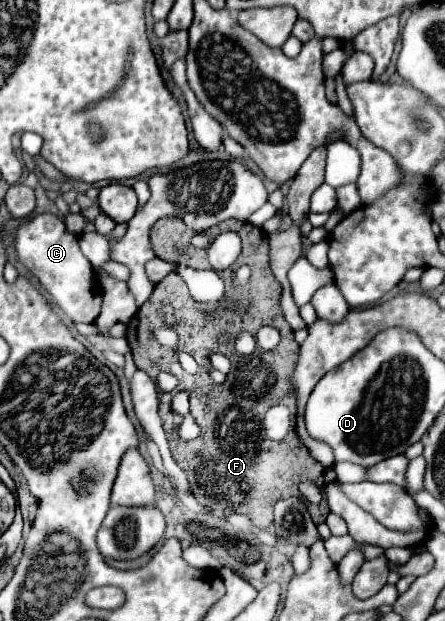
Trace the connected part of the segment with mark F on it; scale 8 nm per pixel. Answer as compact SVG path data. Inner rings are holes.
M239 222L239 236L243 240L243 252L237 262L243 262L251 268L251 282L239 294L239 302L245 300L251 304L249 318L241 318L239 314L235 314L233 322L220 322L212 318L211 312L221 306L195 302L185 282L173 271L155 285L151 298L127 324L127 340L133 344L133 350L135 346L143 350L143 358L137 356L137 352L133 352L133 356L137 364L143 362L143 370L149 376L155 376L155 370L171 372L179 380L175 392L187 390L191 394L191 414L203 434L193 442L183 442L179 438L169 440L169 448L177 464L187 472L191 492L197 502L211 508L213 516L223 518L237 512L249 516L257 526L265 528L273 522L275 500L279 500L281 496L297 496L299 482L313 480L317 486L323 488L323 468L309 456L307 448L303 448L295 430L289 430L287 438L283 438L281 442L271 440L263 430L263 416L271 406L295 404L291 374L297 362L299 344L295 342L293 330L279 308L281 288L269 270L267 234L249 222ZM165 306L173 306L173 327L176 325L175 332L179 337L181 350L189 352L197 360L197 374L187 374L177 362L175 352L159 346L153 334L149 334L149 330L155 326L155 310L163 312ZM207 310L210 315L203 316L203 312ZM239 324L243 324L243 328L249 328L251 332L257 332L261 326L273 326L281 332L281 342L275 350L267 352L257 348L251 356L241 356L233 350L231 342L221 344L217 340L217 334L235 332ZM213 350L221 350L231 360L231 372L223 384L215 384L209 378L209 352Z

